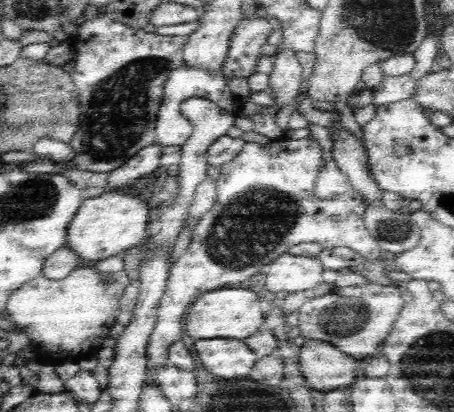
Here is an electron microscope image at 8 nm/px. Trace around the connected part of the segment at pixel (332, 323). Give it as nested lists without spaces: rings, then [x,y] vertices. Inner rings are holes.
[[[373,283],[336,287],[323,296],[301,305],[298,312],[299,334],[305,341],[331,342],[341,352],[357,358],[379,355],[381,342],[389,336],[404,301],[395,285],[383,286]]]

